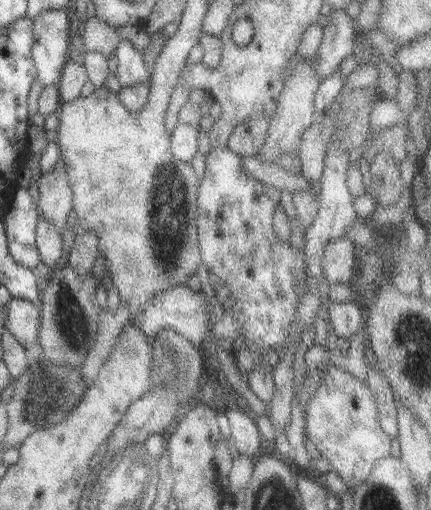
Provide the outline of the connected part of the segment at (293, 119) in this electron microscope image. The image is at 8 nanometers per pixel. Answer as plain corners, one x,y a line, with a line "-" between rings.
304,58
302,61
294,61
294,69
279,93
274,113
268,117
268,130
264,144
258,148
255,158
258,161
276,162
280,155
292,153
297,155
302,133
310,125
314,124
318,117
314,110
313,93
318,88
320,79
313,73
312,58

